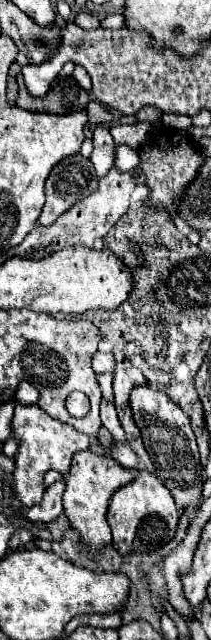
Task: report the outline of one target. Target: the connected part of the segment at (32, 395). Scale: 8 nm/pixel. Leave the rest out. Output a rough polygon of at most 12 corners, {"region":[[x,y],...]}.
{"region":[[32,383],[18,385],[16,399],[38,403],[40,391]]}

